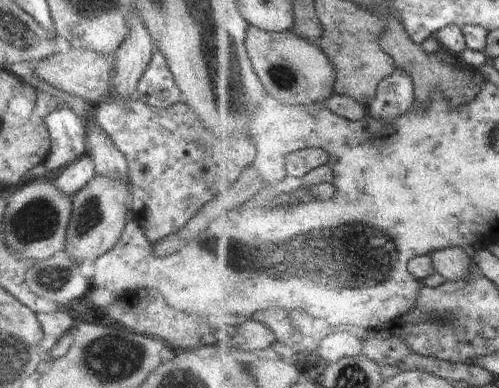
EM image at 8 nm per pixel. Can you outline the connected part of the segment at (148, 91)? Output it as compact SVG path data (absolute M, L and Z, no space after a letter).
M154 49L148 67L139 77L136 99L158 109L168 109L181 101L181 93L168 62L157 49Z

